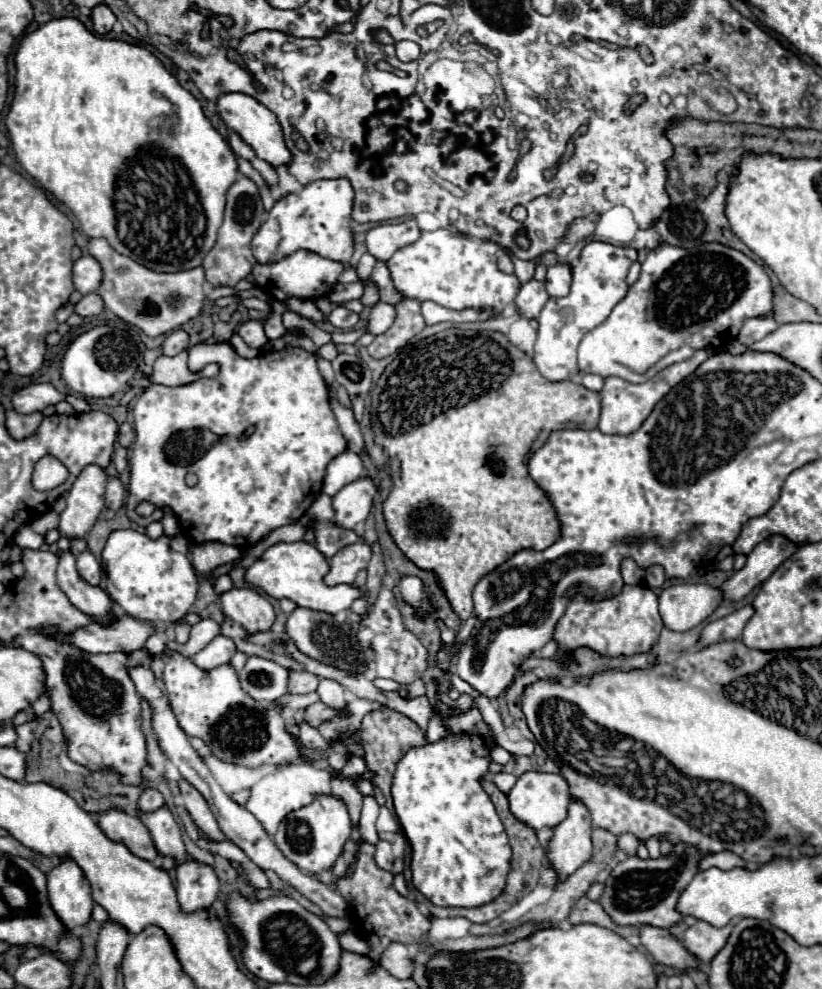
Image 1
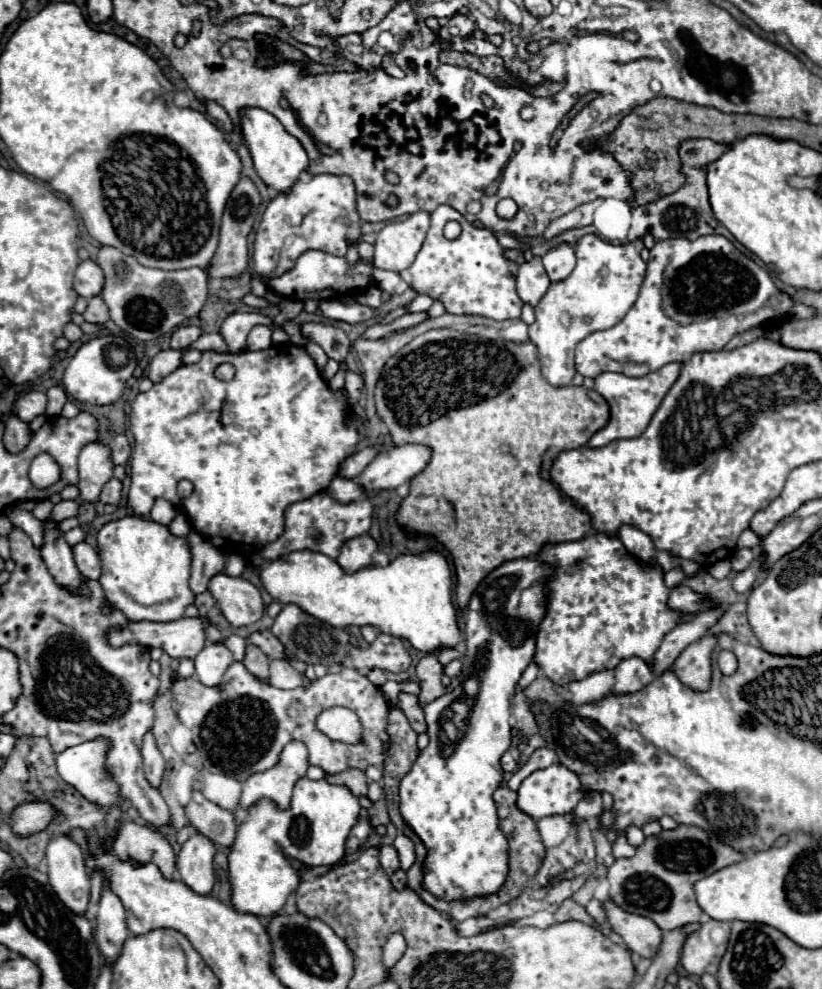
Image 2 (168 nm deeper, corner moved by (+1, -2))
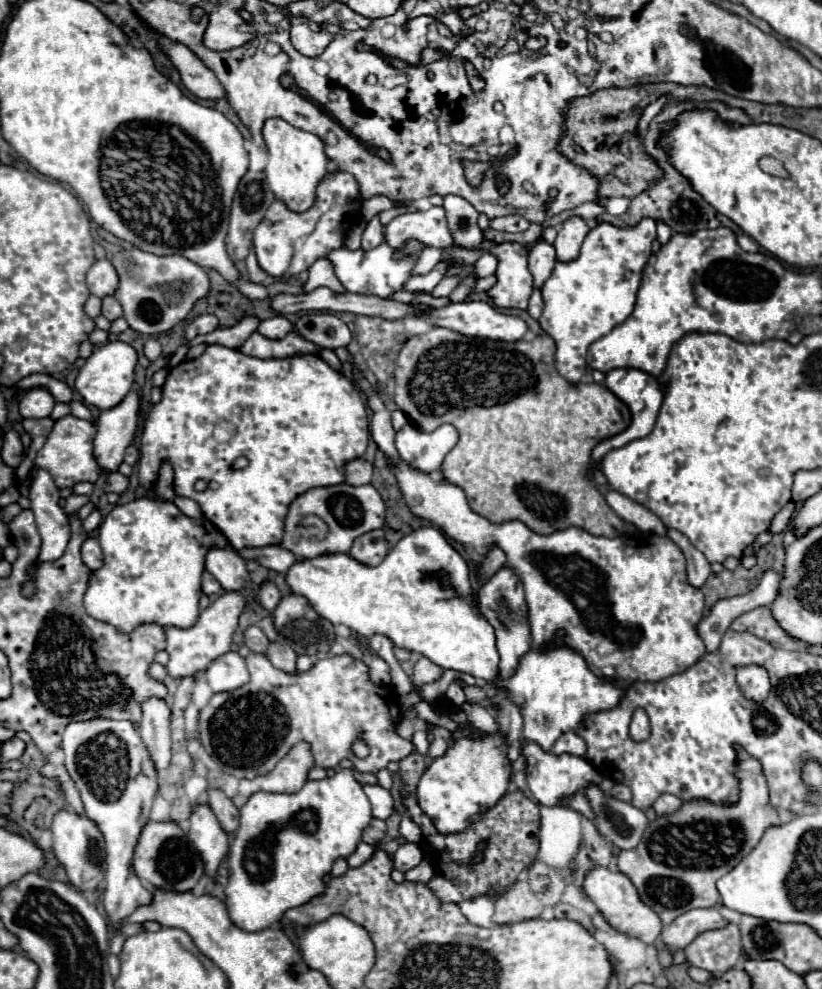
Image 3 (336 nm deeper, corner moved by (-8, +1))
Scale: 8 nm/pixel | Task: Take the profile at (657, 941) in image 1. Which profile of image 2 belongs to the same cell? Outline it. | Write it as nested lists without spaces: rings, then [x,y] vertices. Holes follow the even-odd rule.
[[[611,899],[603,901],[603,909],[607,913],[609,927],[623,937],[627,949],[639,953],[641,957],[653,959],[653,953],[657,953],[657,945],[661,943],[663,931],[651,919],[627,913]]]

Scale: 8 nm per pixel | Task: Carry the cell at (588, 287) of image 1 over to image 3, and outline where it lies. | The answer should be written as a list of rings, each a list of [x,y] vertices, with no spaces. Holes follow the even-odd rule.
[[[644,218],[634,228],[616,228],[612,224],[598,224],[592,228],[582,244],[580,256],[568,264],[556,262],[552,276],[542,286],[544,312],[540,316],[542,330],[556,342],[556,370],[568,380],[578,382],[586,372],[586,350],[588,346],[606,336],[614,326],[622,324],[634,310],[634,302],[638,296],[638,286],[642,284],[642,270],[652,254],[652,242],[656,240],[656,222],[652,218]]]

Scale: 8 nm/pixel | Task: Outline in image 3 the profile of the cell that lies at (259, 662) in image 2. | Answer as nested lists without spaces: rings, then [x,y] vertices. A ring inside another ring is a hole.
[[[250,626],[246,632],[244,632],[244,638],[246,638],[246,646],[256,652],[256,654],[266,654],[268,646],[270,646],[270,640],[266,638],[266,634],[258,628],[258,626]]]

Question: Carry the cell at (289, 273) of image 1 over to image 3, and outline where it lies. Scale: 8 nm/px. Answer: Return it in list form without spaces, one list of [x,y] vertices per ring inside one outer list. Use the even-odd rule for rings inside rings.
[[[410,240],[404,248],[402,258],[394,258],[394,250],[382,242],[378,248],[372,250],[348,250],[348,248],[338,248],[338,250],[330,250],[330,254],[326,254],[326,258],[332,262],[334,266],[334,274],[336,278],[342,282],[342,286],[348,292],[356,292],[356,294],[374,294],[380,298],[390,296],[396,290],[402,290],[402,284],[410,278],[410,270],[420,254],[424,246],[420,242]]]

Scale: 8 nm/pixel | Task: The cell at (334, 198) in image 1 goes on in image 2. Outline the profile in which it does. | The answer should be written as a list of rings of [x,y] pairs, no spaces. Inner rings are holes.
[[[315,175],[311,181],[297,181],[293,185],[293,191],[287,195],[277,195],[269,201],[261,223],[255,233],[253,243],[253,269],[261,277],[279,277],[285,271],[293,269],[297,257],[309,249],[319,249],[325,253],[333,253],[339,257],[345,257],[347,247],[351,243],[357,243],[361,237],[359,229],[359,213],[355,207],[355,185],[351,177],[345,175]]]

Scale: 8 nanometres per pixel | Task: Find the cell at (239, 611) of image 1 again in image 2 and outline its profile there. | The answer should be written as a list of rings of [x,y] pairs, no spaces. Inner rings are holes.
[[[221,571],[211,577],[209,591],[233,627],[251,625],[265,613],[259,589],[243,577],[229,577]]]

